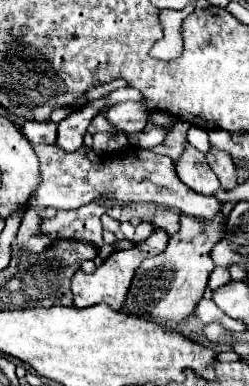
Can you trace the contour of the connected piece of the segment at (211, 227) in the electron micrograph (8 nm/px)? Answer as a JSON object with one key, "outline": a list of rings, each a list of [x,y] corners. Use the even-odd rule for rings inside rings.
{"outline":[[[219,212],[215,220],[203,222],[201,218],[187,218],[181,214],[179,232],[169,238],[167,248],[155,256],[141,262],[129,294],[125,310],[137,316],[151,316],[161,322],[179,322],[185,320],[203,298],[207,280],[215,264],[211,262],[211,250],[225,236],[225,218]]]}

